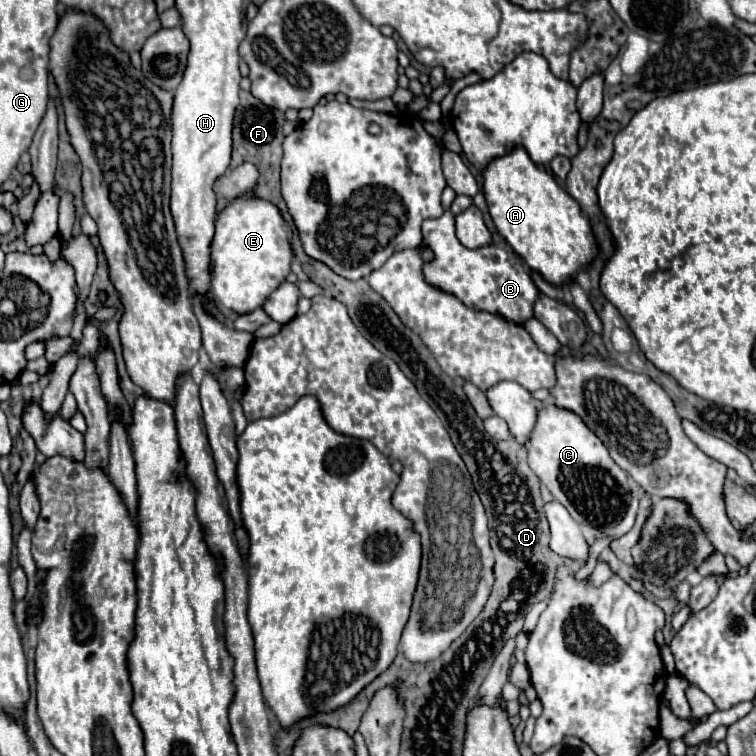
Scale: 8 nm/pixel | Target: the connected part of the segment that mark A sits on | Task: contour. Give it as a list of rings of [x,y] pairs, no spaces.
[[[513,147],[509,153],[491,159],[483,171],[483,193],[489,207],[489,215],[499,231],[499,235],[511,245],[511,249],[521,255],[525,265],[537,273],[541,273],[549,283],[563,285],[565,281],[573,281],[577,271],[581,271],[585,265],[591,263],[591,259],[597,255],[597,245],[591,235],[589,221],[583,217],[581,207],[577,201],[561,189],[553,175],[549,175],[545,169],[541,169],[537,163],[533,163],[523,147]]]

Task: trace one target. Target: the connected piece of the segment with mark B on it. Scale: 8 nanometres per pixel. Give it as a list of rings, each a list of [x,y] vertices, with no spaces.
[[[449,209],[441,217],[423,223],[423,243],[433,251],[433,259],[423,263],[423,277],[431,287],[455,295],[475,311],[499,315],[509,323],[521,325],[525,319],[533,319],[533,299],[541,293],[513,251],[497,245],[485,245],[479,249],[463,247],[455,237],[455,221]]]

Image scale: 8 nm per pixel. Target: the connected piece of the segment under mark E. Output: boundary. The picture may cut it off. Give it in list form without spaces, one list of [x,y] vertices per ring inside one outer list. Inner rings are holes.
[[[237,197],[217,215],[215,221],[215,237],[211,243],[211,293],[219,305],[241,315],[249,313],[261,307],[265,299],[285,281],[291,271],[291,259],[291,227],[277,205],[261,197]]]

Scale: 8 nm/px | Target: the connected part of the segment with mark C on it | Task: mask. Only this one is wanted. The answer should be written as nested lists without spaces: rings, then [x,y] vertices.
[[[543,405],[537,411],[537,423],[525,447],[531,471],[577,523],[599,529],[623,519],[631,501],[627,473],[617,467],[607,447],[589,431],[579,415],[559,409],[557,405]]]

